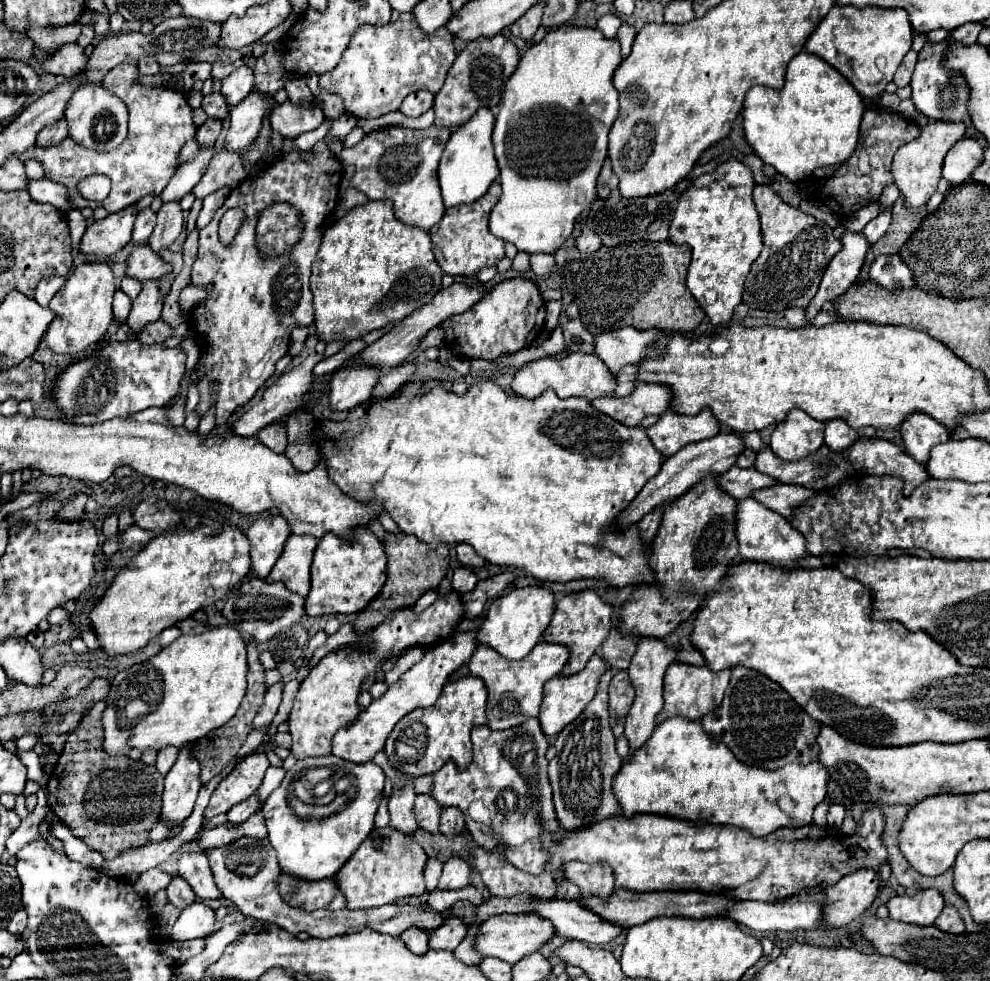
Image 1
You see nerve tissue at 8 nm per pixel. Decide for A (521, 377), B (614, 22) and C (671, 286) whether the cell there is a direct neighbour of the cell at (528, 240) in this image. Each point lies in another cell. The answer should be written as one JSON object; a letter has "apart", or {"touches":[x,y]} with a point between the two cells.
{"A":"apart","B":{"touches":[604,34]},"C":{"touches":[562,243]}}

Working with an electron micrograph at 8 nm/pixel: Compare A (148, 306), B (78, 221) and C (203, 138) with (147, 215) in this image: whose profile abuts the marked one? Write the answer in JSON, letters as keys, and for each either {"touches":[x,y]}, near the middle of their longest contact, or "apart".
{"A":"apart","B":"apart","C":"apart"}

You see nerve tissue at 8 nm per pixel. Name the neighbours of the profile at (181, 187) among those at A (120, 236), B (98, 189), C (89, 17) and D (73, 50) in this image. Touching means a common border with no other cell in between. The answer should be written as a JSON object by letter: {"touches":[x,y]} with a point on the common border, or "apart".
{"A":"apart","B":"apart","C":"apart","D":"apart"}

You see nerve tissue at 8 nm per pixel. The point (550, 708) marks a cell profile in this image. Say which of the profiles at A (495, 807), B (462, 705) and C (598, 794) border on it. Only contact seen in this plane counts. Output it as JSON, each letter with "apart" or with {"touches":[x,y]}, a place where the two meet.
{"A":{"touches":[540,727]},"B":"apart","C":{"touches":[588,702]}}

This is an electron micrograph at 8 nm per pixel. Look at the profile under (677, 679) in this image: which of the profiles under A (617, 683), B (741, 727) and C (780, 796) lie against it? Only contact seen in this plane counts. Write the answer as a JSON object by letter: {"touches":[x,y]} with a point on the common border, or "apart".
{"A":"apart","B":{"touches":[722,698]},"C":{"touches":[681,716]}}

